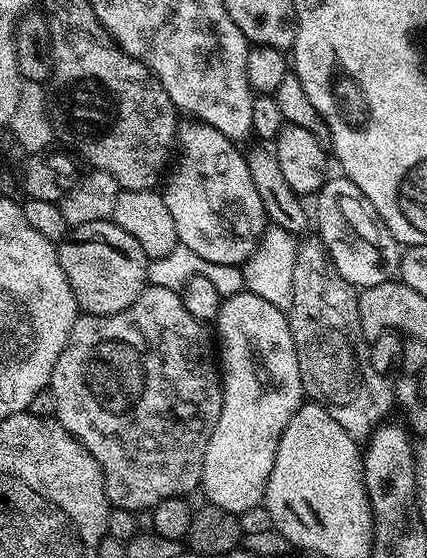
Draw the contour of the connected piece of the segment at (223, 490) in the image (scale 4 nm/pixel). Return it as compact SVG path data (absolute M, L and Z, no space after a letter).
M243 289L223 298L216 326L218 326L217 342L218 339L222 342L222 351L220 347L222 408L220 421L216 421L216 429L204 453L200 491L201 494L207 495L206 499L211 504L240 516L243 511L252 509L265 500L268 477L276 461L276 449L280 445L280 437L288 421L292 421L292 417L302 406L304 392L300 377L300 361L287 312L276 309L276 305L264 301L264 297L258 297L256 293Z

